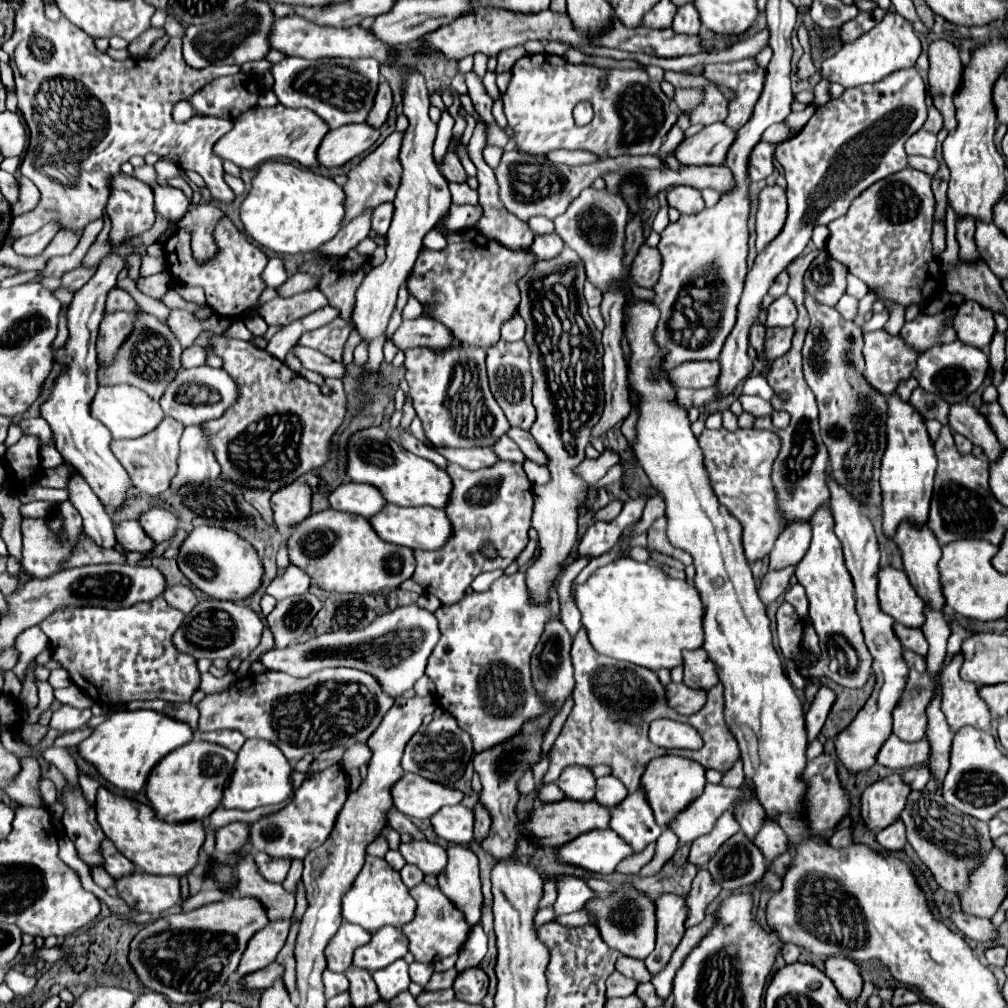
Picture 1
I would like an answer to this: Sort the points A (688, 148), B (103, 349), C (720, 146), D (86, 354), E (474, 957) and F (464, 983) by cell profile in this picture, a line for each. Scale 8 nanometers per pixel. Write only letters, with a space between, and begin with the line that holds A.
A C
B
D
E
F

